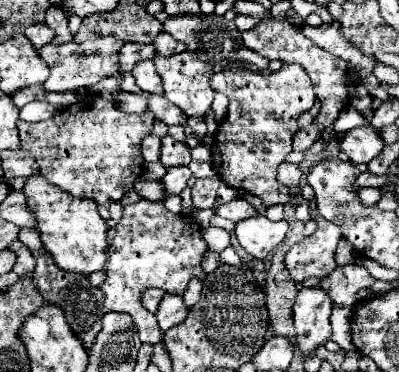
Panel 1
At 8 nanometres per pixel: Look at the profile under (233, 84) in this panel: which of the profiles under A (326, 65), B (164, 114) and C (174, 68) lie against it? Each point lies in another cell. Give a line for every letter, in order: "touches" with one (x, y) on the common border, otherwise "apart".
A: touches (307, 74)
B: apart
C: touches (210, 82)

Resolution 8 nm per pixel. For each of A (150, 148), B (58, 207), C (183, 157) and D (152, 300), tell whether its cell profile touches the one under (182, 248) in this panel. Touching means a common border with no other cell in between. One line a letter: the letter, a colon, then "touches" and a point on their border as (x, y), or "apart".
A: apart
B: touches (106, 255)
C: apart
D: touches (145, 291)

